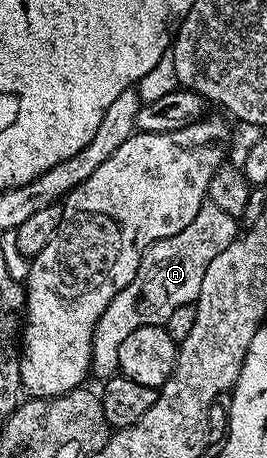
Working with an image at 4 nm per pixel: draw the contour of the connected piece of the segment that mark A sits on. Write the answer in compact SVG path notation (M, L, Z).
M207 201L202 204L200 213L196 213L192 225L184 225L184 229L172 237L157 239L144 253L134 280L120 289L116 297L112 297L108 309L104 309L98 318L92 345L93 374L113 376L118 371L120 345L130 334L136 333L136 329L141 327L165 324L166 319L172 317L173 311L180 309L180 305L194 303L208 265L212 265L212 260L224 253L224 249L228 249L228 245L239 234L239 220L224 213L220 205Z

